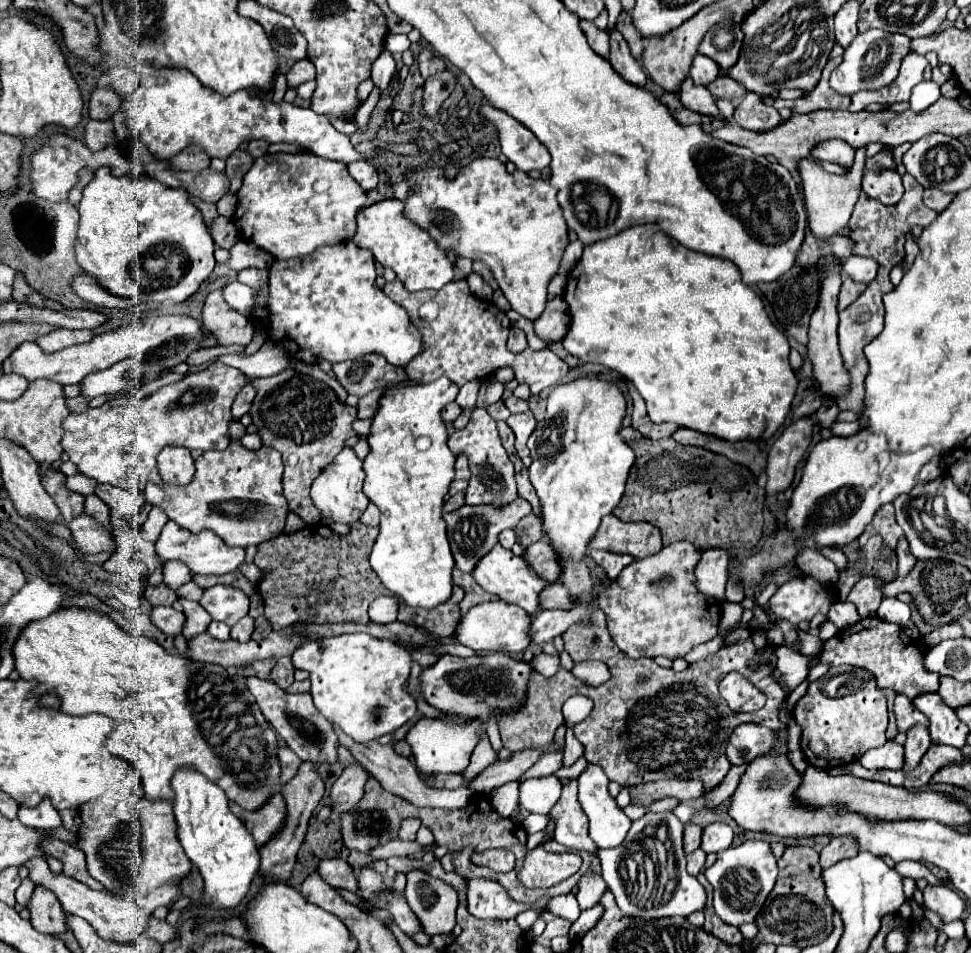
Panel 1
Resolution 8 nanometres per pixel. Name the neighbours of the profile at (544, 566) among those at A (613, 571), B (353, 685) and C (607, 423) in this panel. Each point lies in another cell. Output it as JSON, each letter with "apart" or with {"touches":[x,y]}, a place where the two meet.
{"A":"apart","B":"apart","C":{"touches":[556,553]}}

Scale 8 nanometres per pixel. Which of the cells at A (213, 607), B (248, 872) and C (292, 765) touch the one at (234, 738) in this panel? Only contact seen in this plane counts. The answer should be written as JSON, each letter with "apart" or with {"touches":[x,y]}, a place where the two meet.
{"A":"apart","B":{"touches":[203,776]},"C":{"touches":[279,764]}}

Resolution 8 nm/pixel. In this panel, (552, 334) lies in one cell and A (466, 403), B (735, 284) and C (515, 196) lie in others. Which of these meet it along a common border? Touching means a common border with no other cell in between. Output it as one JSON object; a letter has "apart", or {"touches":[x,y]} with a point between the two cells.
{"A":"apart","B":{"touches":[569,314]},"C":{"touches":[543,310]}}

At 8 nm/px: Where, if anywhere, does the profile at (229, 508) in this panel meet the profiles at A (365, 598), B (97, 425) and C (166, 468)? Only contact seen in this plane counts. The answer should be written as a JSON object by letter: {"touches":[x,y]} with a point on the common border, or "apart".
{"A":{"touches":[269,539]},"B":{"touches":[218,449]},"C":{"touches":[184,485]}}

